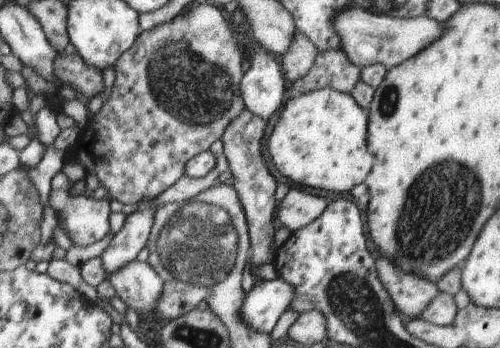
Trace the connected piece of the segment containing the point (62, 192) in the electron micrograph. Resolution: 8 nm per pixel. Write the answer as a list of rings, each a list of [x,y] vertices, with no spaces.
[[[59,171],[51,179],[51,189],[49,192],[49,205],[57,212],[58,223],[65,231],[67,237],[71,239],[73,245],[86,246],[103,239],[109,233],[109,201],[107,198],[95,199],[83,195],[71,193],[73,186],[68,177]]]

